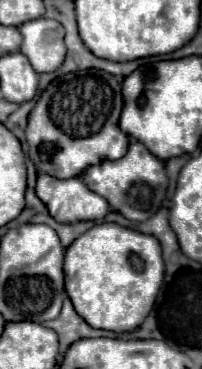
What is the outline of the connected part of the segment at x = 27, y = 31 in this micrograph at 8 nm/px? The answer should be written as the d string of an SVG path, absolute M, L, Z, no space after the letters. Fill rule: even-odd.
M38 18L24 22L22 26L18 26L18 30L24 38L20 52L28 56L36 72L54 72L62 66L66 46L64 46L64 28L60 22Z

